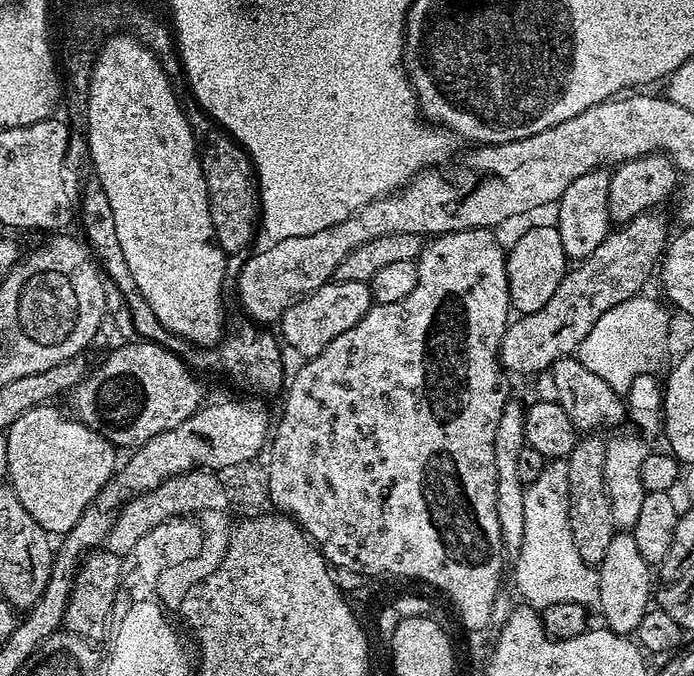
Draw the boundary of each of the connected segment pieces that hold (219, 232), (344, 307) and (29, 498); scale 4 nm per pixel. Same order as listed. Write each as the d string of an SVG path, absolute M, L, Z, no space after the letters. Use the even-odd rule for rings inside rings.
M185 99L183 105L184 113L188 115L188 124L196 135L216 241L229 257L236 256L239 252L247 253L253 247L252 239L256 232L258 236L258 225L262 220L260 181L256 178L256 170L252 167L247 152L195 100Z
M333 279L289 306L278 321L279 335L287 347L289 344L294 351L301 352L301 357L317 356L326 345L334 342L334 338L338 338L338 334L346 334L350 326L358 326L373 303L372 290L367 283Z
M40 404L37 408L26 410L18 422L14 422L8 429L6 435L6 462L8 463L7 483L12 485L18 494L22 506L30 513L30 518L38 522L49 534L63 534L70 531L74 522L82 518L86 506L94 502L94 498L108 485L108 481L118 471L118 449L111 444L102 434L98 434L93 428L88 428L81 420L73 418L67 411L59 412L48 404Z

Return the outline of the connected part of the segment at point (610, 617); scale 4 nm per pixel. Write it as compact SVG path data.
M617 531L616 537L610 542L610 550L606 550L606 558L598 566L600 573L600 602L598 610L604 614L603 627L617 632L619 636L635 633L637 626L648 612L654 600L652 588L653 569L638 554L638 542L634 542L631 531Z

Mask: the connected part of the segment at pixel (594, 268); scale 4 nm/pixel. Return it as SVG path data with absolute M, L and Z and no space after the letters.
M649 210L627 224L613 227L594 254L569 267L562 282L558 282L558 290L554 290L550 302L546 302L542 310L517 315L509 323L500 343L500 362L509 373L517 372L520 376L531 372L547 373L554 362L579 349L594 322L598 322L606 310L645 291L644 283L655 268L657 271L670 243L668 220L658 213Z

